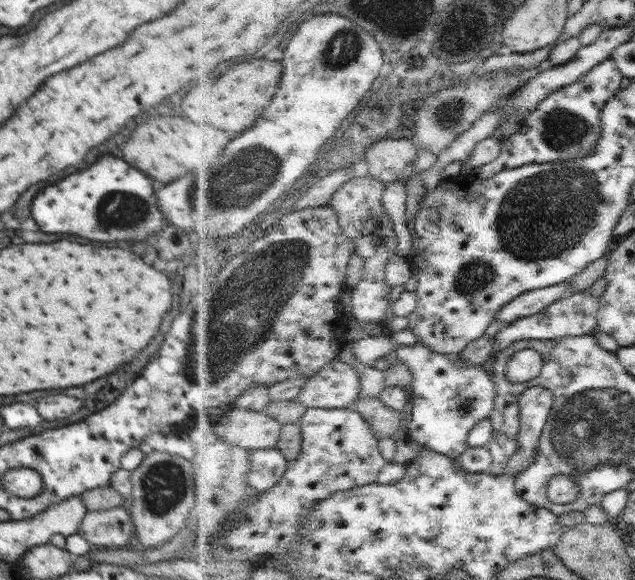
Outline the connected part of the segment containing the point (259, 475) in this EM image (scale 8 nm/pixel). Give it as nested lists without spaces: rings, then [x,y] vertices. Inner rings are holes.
[[[279,446],[270,449],[254,449],[251,452],[253,467],[249,471],[249,482],[254,490],[267,492],[285,477],[291,462]]]

